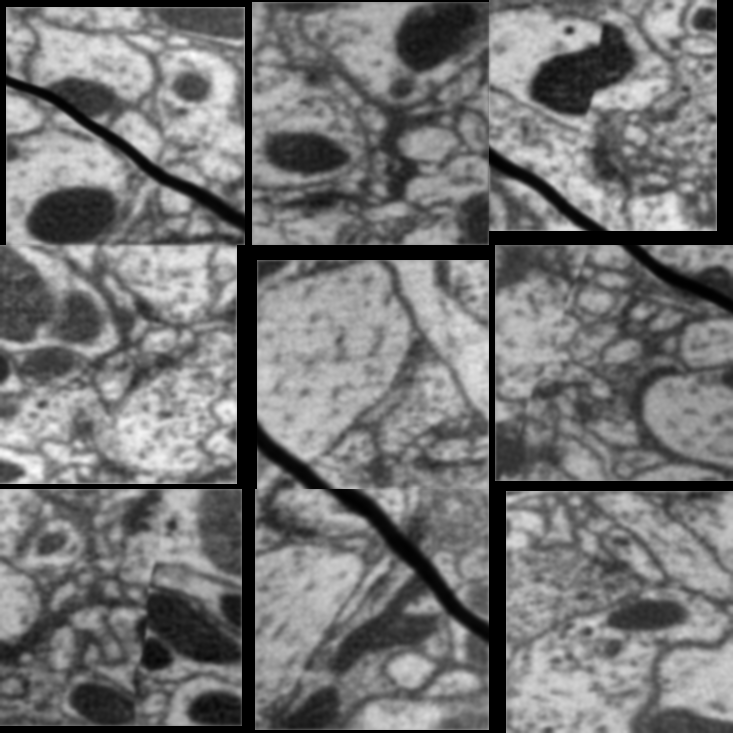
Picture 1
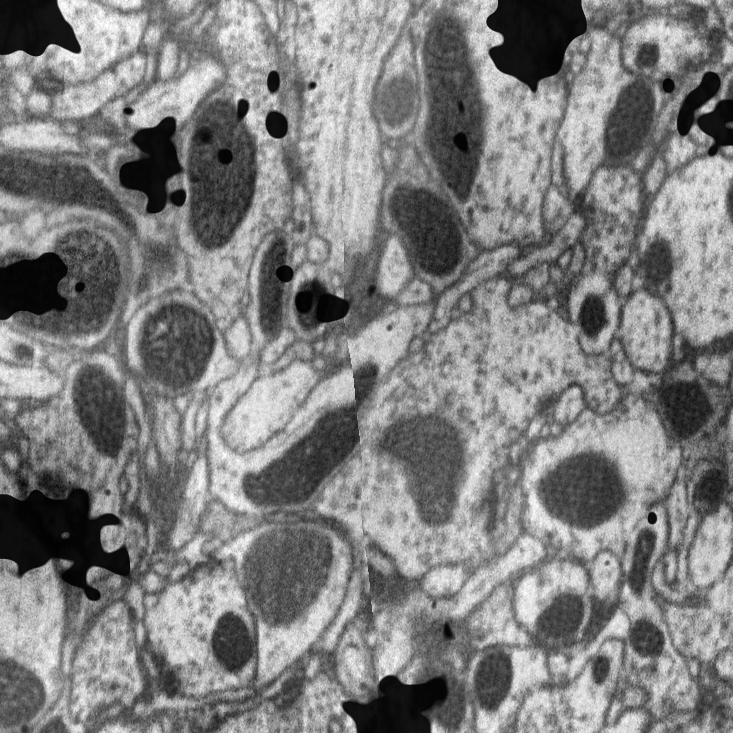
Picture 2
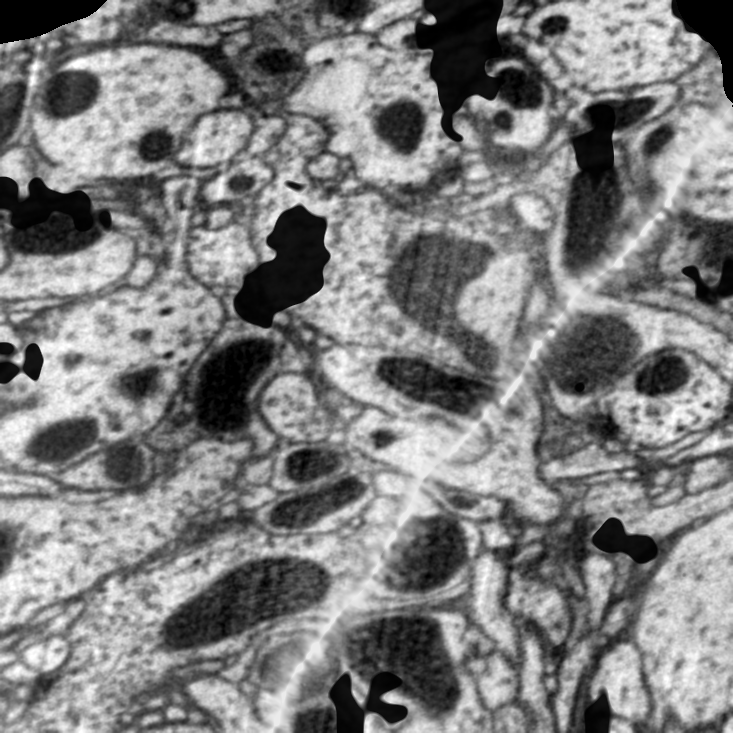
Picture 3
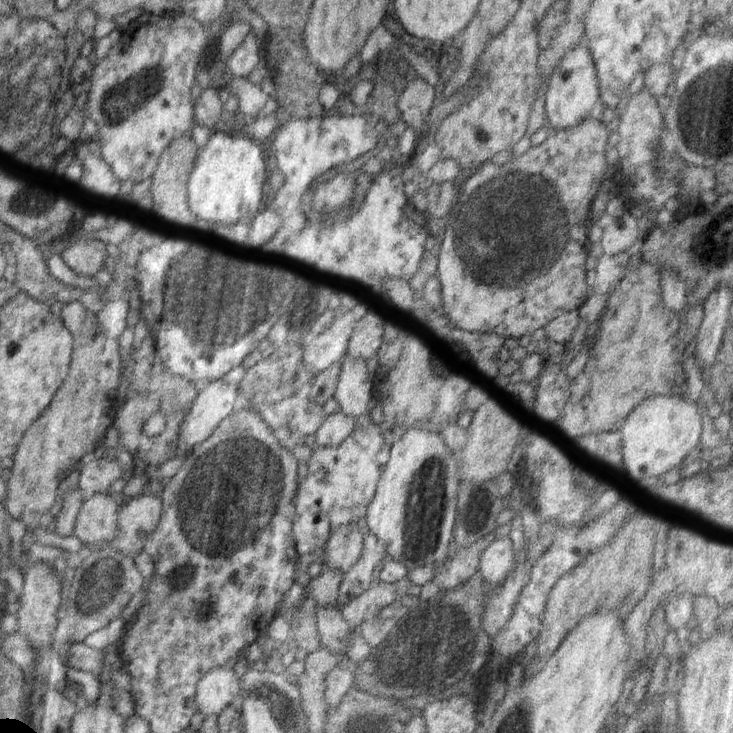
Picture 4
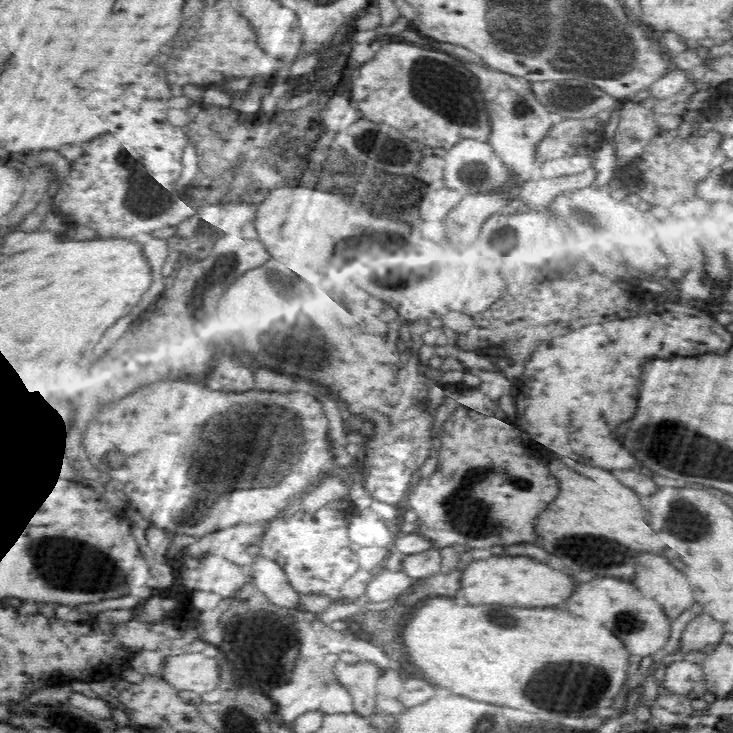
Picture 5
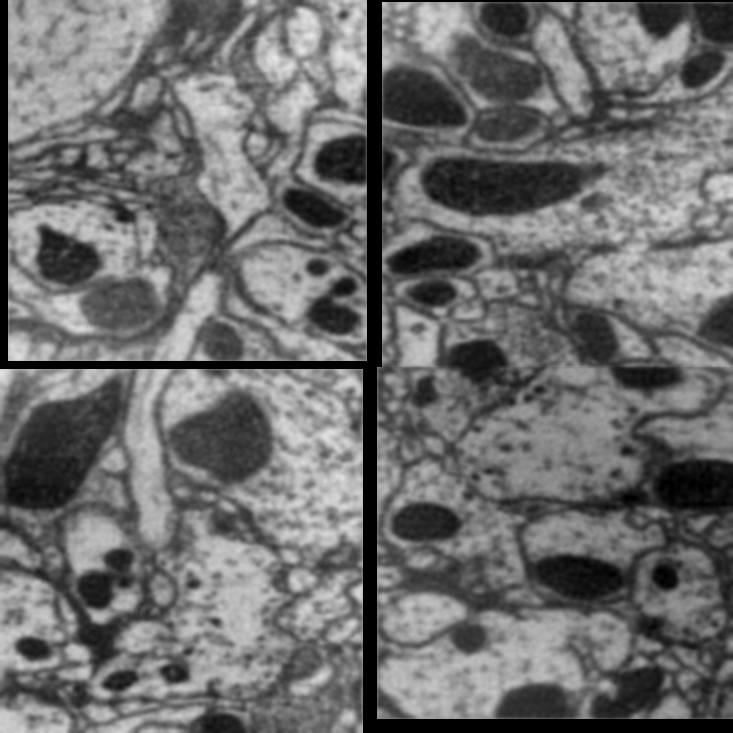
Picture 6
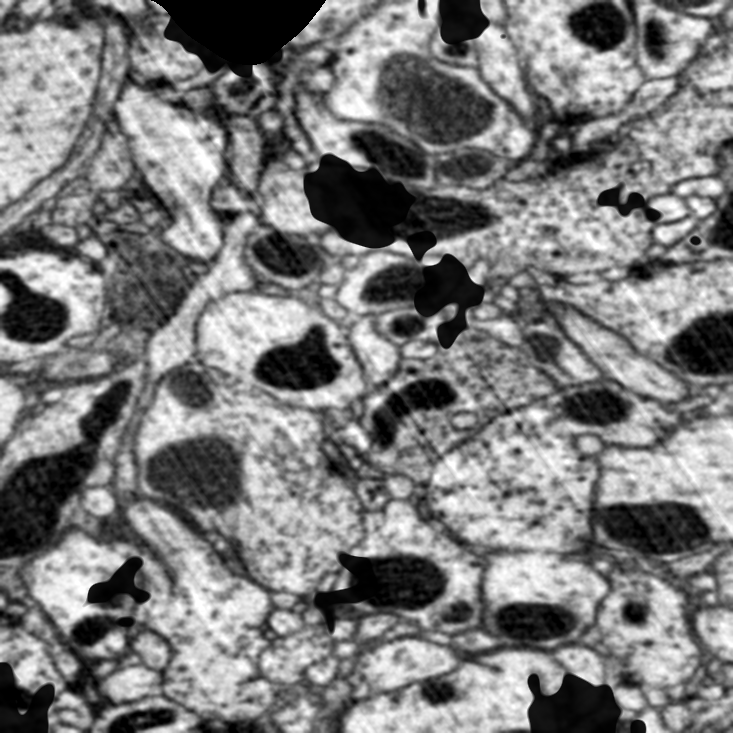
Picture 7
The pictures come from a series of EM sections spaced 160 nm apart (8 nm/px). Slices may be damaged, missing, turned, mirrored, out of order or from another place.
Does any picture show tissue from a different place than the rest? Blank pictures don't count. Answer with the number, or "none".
4

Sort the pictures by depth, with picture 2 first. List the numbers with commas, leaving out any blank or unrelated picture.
2, 3, 6, 7, 1, 5

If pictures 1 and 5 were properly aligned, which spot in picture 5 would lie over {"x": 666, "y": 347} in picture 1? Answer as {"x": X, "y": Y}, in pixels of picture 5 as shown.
{"x": 442, "y": 583}

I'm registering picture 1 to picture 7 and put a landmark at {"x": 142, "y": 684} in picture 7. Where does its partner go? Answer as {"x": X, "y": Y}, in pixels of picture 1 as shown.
{"x": 446, "y": 147}

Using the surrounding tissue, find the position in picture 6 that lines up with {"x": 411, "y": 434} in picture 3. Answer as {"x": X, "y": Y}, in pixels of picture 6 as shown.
{"x": 308, "y": 292}

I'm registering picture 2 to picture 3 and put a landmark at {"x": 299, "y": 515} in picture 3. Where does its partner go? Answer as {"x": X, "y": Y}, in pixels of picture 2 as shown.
{"x": 266, "y": 264}

